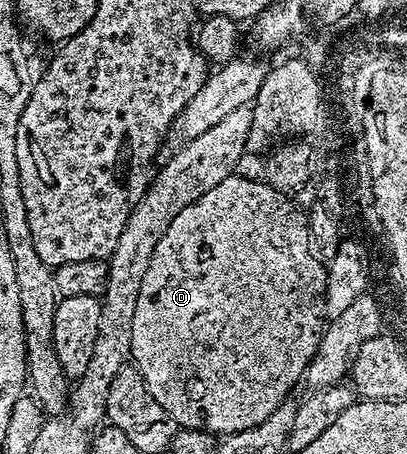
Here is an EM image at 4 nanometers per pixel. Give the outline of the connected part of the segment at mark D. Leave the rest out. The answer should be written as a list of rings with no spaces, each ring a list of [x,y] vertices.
[[[234,173],[226,181],[214,185],[210,193],[198,197],[162,233],[162,241],[154,245],[154,253],[146,265],[142,285],[134,305],[132,322],[131,362],[142,373],[146,389],[166,409],[173,423],[189,431],[207,431],[213,436],[229,437],[237,435],[251,427],[262,426],[263,422],[282,403],[293,394],[292,386],[304,375],[308,362],[315,360],[316,348],[322,334],[322,312],[324,310],[324,286],[328,276],[325,264],[312,253],[309,224],[304,224],[301,212],[297,211],[285,196],[280,195],[273,187],[263,181],[245,179],[243,174]]]

